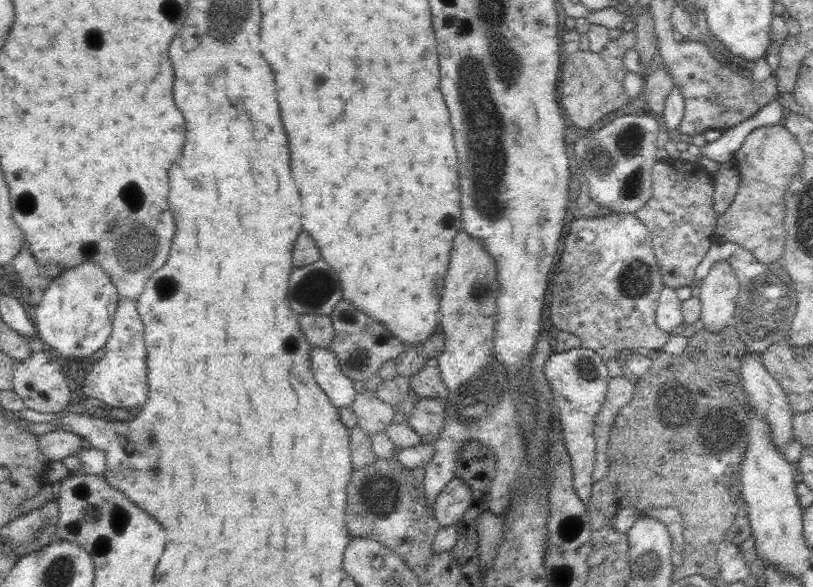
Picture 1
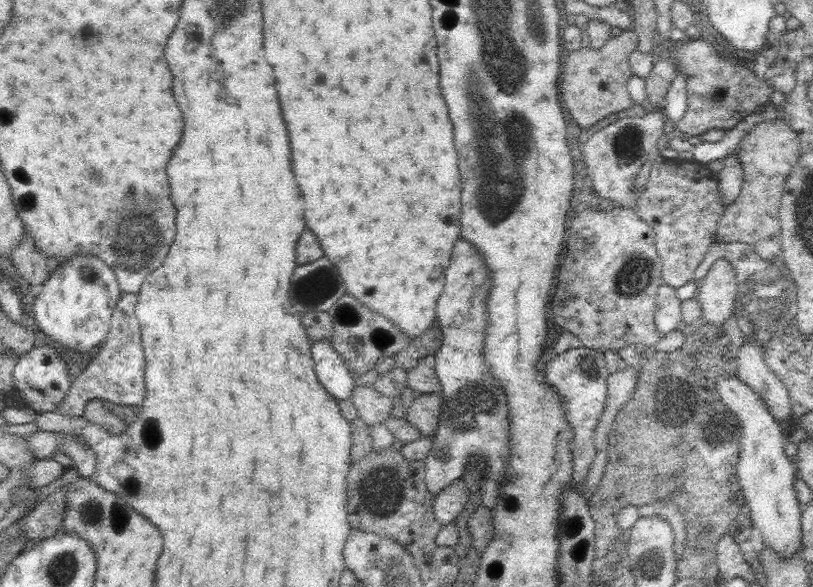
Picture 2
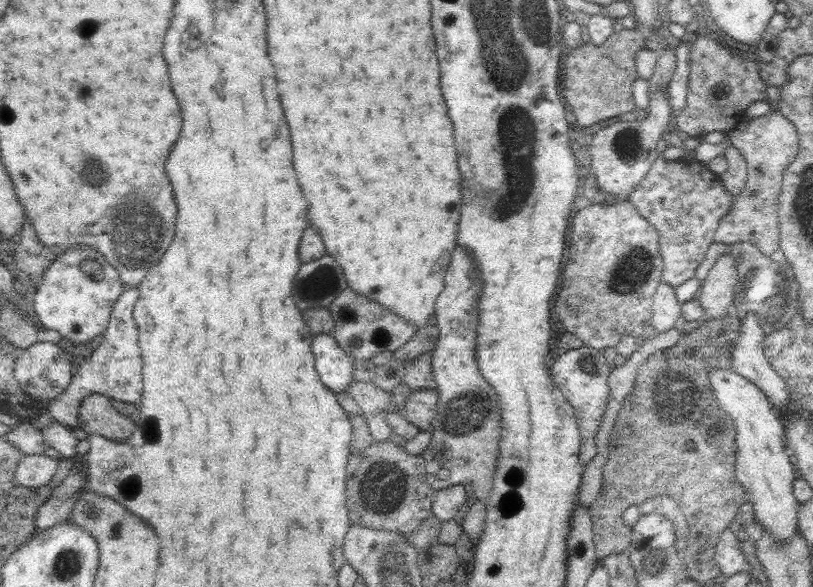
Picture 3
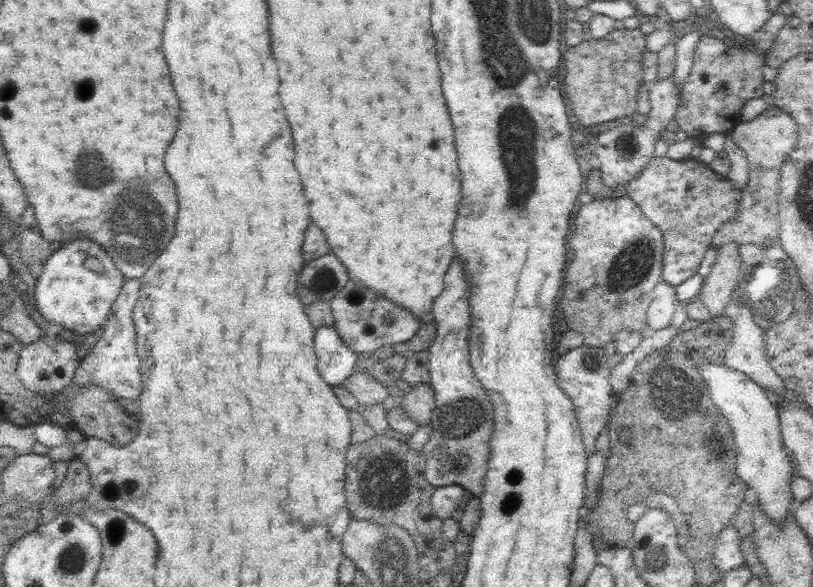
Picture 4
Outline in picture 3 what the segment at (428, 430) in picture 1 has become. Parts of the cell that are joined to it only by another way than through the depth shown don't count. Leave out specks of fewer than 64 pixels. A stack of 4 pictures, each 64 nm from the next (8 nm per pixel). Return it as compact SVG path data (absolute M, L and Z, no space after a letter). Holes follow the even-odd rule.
M415 390L407 402L403 402L405 416L421 430L431 430L433 416L437 414L437 400L439 392L437 390Z

